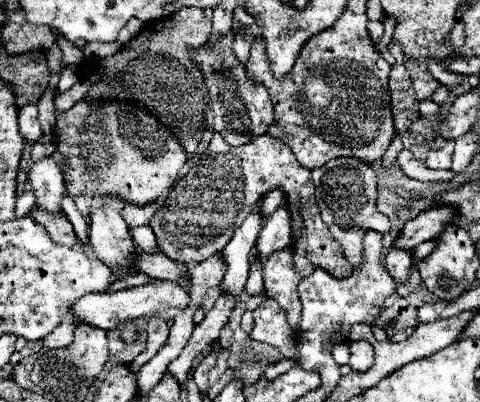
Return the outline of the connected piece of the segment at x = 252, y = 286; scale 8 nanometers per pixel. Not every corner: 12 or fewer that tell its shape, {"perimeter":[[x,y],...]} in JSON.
{"perimeter":[[250,260],[246,292],[250,296],[264,294],[262,264]]}

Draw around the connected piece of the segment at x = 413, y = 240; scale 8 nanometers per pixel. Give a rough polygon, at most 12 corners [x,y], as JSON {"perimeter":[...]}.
{"perimeter":[[434,206],[408,220],[400,248],[434,240],[458,214],[458,206]]}

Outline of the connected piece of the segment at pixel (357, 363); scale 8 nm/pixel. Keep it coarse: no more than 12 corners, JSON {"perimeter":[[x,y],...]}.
{"perimeter":[[366,340],[350,342],[352,370],[374,364],[374,348]]}

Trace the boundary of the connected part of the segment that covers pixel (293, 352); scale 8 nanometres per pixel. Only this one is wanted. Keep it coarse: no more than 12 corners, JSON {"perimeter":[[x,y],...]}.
{"perimeter":[[266,298],[254,310],[250,338],[299,360],[286,312]]}

